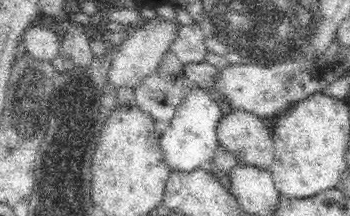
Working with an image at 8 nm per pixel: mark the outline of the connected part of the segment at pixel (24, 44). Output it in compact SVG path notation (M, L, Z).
M39 24L29 25L21 36L20 47L27 50L35 58L52 62L59 56L61 50L61 36Z

